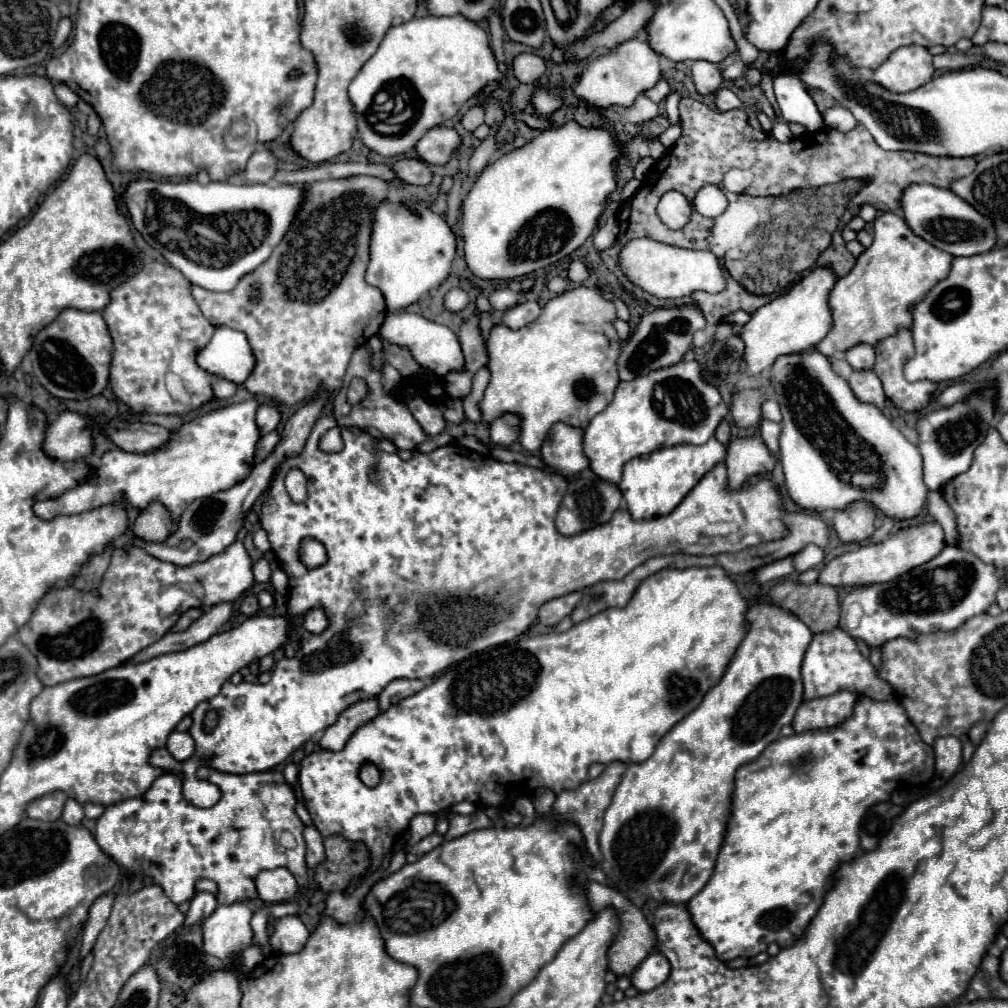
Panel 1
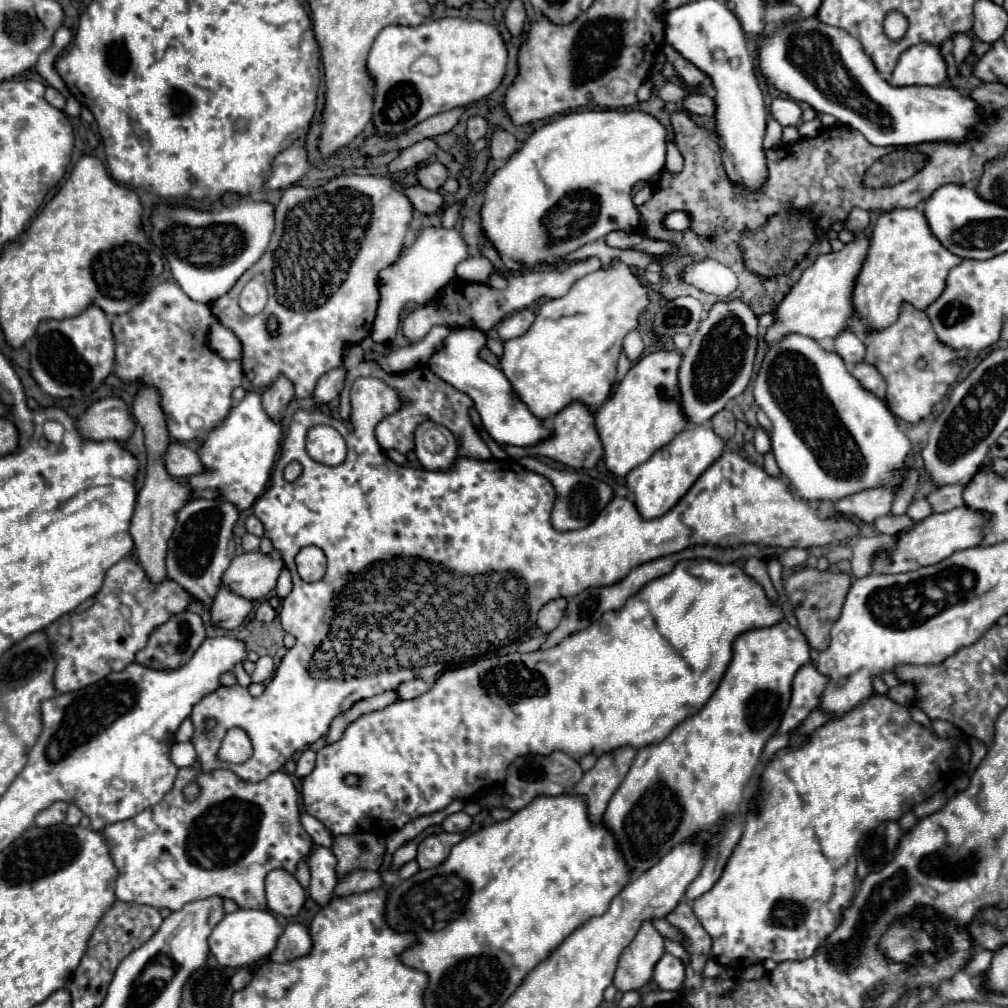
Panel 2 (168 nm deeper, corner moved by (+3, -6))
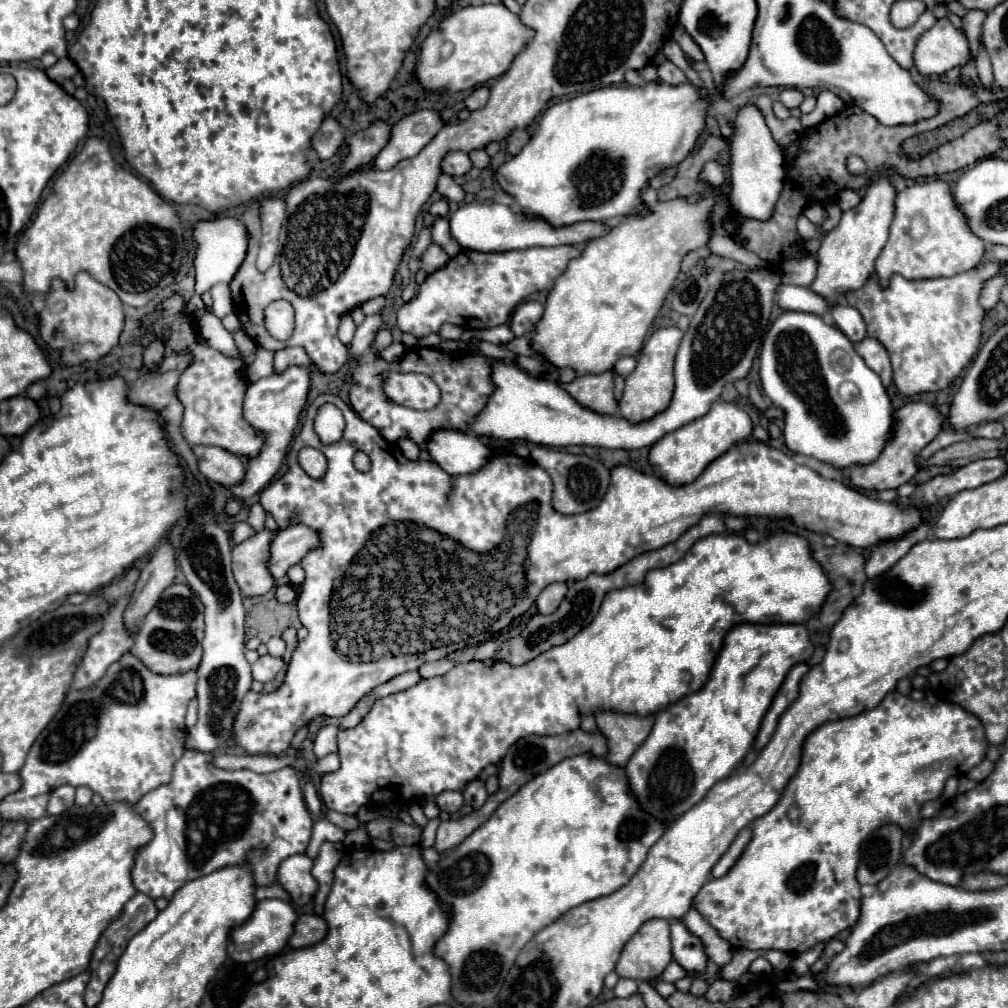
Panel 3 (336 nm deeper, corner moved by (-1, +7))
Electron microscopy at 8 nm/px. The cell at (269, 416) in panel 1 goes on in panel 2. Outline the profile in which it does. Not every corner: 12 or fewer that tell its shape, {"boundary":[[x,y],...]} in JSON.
{"boundary":[[281,374],[263,390],[267,414],[281,420],[295,388]]}

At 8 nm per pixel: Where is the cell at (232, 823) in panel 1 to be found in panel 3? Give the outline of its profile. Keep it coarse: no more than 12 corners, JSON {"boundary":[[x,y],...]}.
{"boundary":[[187,749],[133,809],[153,899],[249,865],[257,887],[313,827],[293,767],[227,771]]}

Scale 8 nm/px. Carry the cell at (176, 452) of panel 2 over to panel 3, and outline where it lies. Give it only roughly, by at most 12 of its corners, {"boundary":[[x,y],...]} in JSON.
{"boundary":[[195,445],[199,473],[211,483],[235,485],[245,465],[215,445]]}

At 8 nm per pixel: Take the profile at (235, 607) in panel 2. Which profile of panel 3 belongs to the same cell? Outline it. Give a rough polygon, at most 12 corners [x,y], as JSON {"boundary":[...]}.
{"boundary":[[263,529],[233,547],[233,575],[243,597],[273,589]]}

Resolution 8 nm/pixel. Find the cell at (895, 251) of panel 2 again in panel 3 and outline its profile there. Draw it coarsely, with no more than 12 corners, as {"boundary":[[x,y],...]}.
{"boundary":[[945,181],[895,197],[875,261],[887,287],[973,269],[985,241]]}

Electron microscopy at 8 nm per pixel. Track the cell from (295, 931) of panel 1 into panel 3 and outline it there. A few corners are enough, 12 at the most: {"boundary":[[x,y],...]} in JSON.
{"boundary":[[301,915],[293,925],[289,947],[301,949],[327,935],[319,915]]}

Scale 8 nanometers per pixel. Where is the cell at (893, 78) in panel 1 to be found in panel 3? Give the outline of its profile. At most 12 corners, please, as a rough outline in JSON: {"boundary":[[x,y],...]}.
{"boundary":[[949,19],[915,45],[921,75],[943,75],[969,61],[969,45]]}

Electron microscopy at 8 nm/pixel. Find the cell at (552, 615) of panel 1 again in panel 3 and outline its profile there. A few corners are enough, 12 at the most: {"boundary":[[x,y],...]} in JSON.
{"boundary":[[551,583],[537,597],[541,615],[555,613],[567,585]]}

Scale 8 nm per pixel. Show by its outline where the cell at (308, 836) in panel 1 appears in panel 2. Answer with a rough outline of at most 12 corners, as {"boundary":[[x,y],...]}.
{"boundary":[[319,846],[309,858],[309,898],[325,906],[337,884],[337,858]]}

